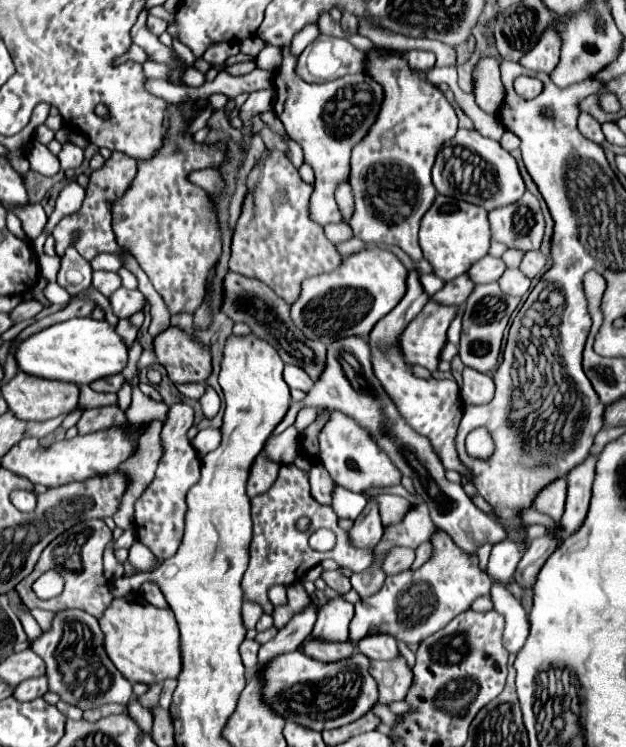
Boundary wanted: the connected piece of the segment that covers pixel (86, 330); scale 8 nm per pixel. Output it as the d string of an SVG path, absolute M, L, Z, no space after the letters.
M82 317L52 325L28 337L18 345L16 361L18 367L28 375L88 385L96 379L120 373L128 363L128 347L108 321Z

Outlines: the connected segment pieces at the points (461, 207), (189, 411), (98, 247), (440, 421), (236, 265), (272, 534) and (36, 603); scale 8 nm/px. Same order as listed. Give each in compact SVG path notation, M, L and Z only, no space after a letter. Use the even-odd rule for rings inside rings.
M444 195L436 197L434 205L428 209L420 225L420 247L424 251L424 257L432 263L434 273L444 283L466 273L468 267L472 267L472 263L488 255L490 239L492 235L490 235L488 211L484 207Z
M176 403L170 407L168 421L162 427L164 457L160 459L154 481L148 485L144 495L136 501L136 513L134 513L136 537L157 558L168 559L176 553L184 533L186 493L200 479L200 459L187 437L187 432L193 423L194 410L192 407L186 403Z
M114 151L112 157L104 163L104 167L90 175L90 185L86 189L86 199L84 199L80 213L62 219L52 231L52 235L56 239L58 257L64 255L64 249L70 245L74 231L80 231L80 237L74 245L76 245L78 253L88 261L91 261L98 253L118 253L120 251L120 247L114 239L114 231L112 231L112 203L114 203L114 199L118 199L122 195L120 191L128 191L136 171L138 171L138 167L132 157Z
M410 271L410 275L408 275L408 291L406 291L404 299L384 319L380 319L380 323L376 323L376 327L370 331L372 369L376 371L376 379L380 379L380 385L384 387L386 395L392 399L392 403L396 403L396 409L400 411L404 421L416 433L430 439L430 443L436 449L436 453L440 455L444 467L454 469L462 477L468 479L470 473L460 463L460 459L456 455L456 447L454 447L456 429L458 429L458 423L462 419L462 401L460 401L460 391L458 391L456 381L448 381L448 379L438 381L438 379L414 377L412 367L402 359L400 347L398 347L398 339L400 339L404 327L408 327L408 323L422 311L426 301L428 301L428 295L420 287L418 273Z
M266 149L248 175L248 187L250 191L232 235L230 269L260 279L292 305L300 297L304 279L332 273L342 263L342 257L326 239L324 229L308 219L308 201L314 187L302 181L288 155Z
M282 465L280 475L278 475L276 483L272 485L272 489L266 491L264 495L258 495L252 499L252 521L254 521L254 537L252 537L252 545L250 545L250 565L244 573L242 589L244 589L244 601L260 603L266 613L272 613L272 603L266 597L266 593L272 585L292 585L298 579L302 579L308 569L312 569L314 565L318 565L324 559L322 553L310 549L310 545L308 545L308 537L320 527L330 529L338 539L338 543L336 543L336 563L338 565L348 567L352 573L360 573L360 571L368 569L374 561L372 551L360 551L350 545L348 533L338 527L338 517L332 511L332 507L320 505L310 495L308 475L300 469L296 469L294 465ZM304 515L312 517L312 523L306 533L300 533L296 529L296 521Z
M90 519L90 521L84 521L84 523L78 523L74 527L70 527L68 531L64 531L62 535L58 535L40 555L34 571L18 583L16 591L18 595L24 597L24 605L28 609L34 609L34 607L40 607L40 609L48 609L48 611L62 611L62 609L84 609L88 611L90 615L98 617L100 613L106 611L106 607L112 603L112 593L110 593L110 583L108 579L104 577L104 567L102 567L102 553L104 553L104 547L108 545L108 541L112 539L112 531L106 527L104 521L100 519ZM64 561L82 561L82 571L80 573L74 573L74 571L64 571L62 577L64 577L64 591L62 595L50 599L50 601L42 601L34 595L32 591L32 583L48 569L64 569Z

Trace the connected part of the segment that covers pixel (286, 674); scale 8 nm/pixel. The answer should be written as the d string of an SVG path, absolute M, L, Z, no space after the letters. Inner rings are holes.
M354 649L352 657L338 663L320 663L302 651L284 653L272 659L262 671L264 699L286 721L294 721L314 731L344 727L366 715L378 703L378 687L368 673L370 659ZM348 671L348 677L346 677Z

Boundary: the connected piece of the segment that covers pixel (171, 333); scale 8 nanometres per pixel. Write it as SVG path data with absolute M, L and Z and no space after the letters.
M168 327L164 331L164 335L160 333L156 339L154 339L154 349L156 349L156 357L158 357L158 363L166 369L168 373L168 379L174 383L174 385L180 385L180 383L204 383L208 379L208 375L212 373L212 357L210 357L210 351L206 345L202 345L196 337L188 335L184 329L180 327Z

